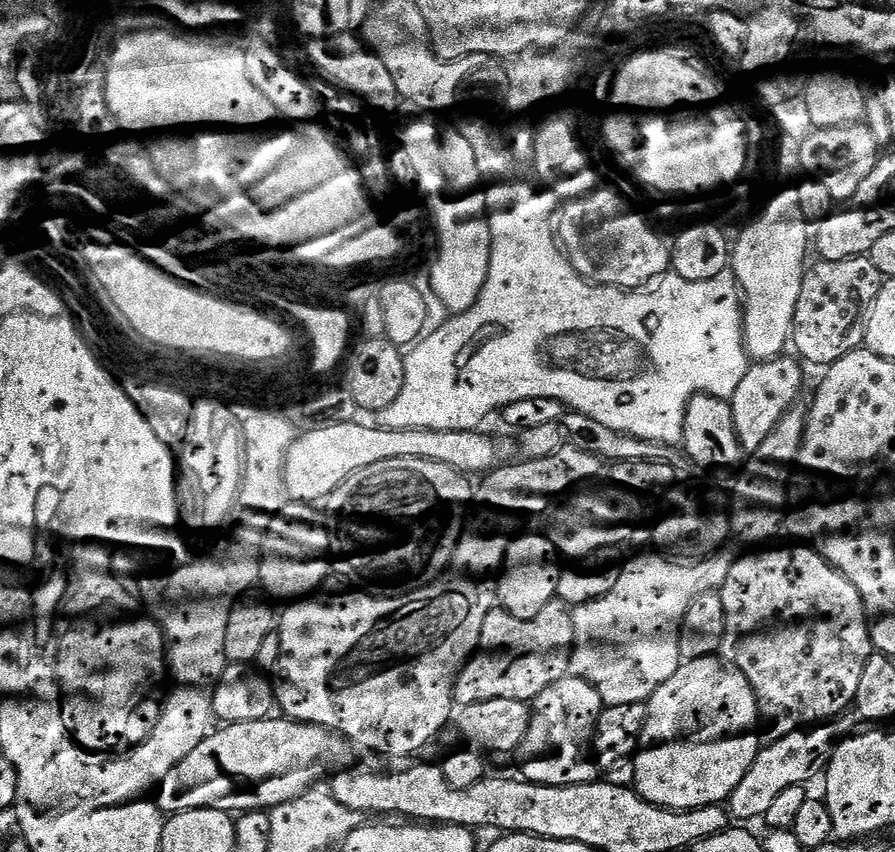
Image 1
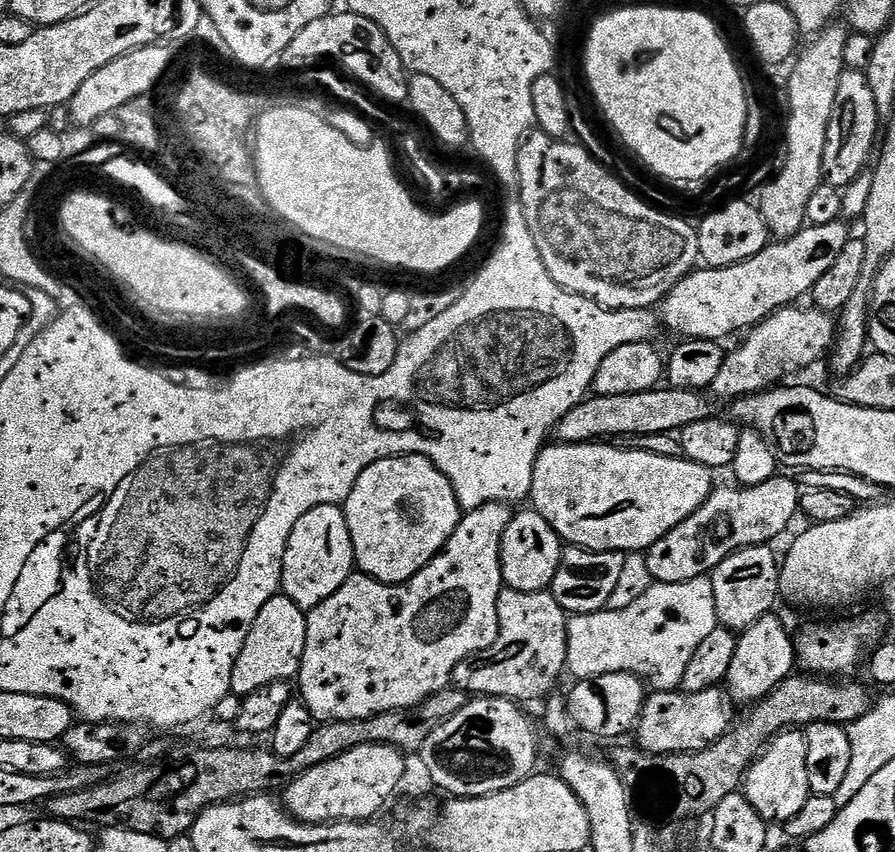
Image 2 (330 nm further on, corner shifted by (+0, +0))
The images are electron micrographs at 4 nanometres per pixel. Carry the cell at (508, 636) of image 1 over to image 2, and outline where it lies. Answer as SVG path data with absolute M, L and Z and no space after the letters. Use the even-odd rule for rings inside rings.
M505 587L498 598L500 633L494 646L458 662L452 684L460 691L477 697L500 696L504 700L517 702L543 701L559 682L560 675L566 672L568 621L569 617L562 606L558 606L551 591L519 592Z

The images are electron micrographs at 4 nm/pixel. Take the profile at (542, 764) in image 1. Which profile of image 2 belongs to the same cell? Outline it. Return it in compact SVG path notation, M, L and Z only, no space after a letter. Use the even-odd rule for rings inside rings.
M720 686L710 690L698 690L698 694L690 694L683 690L653 691L645 699L644 709L636 722L635 743L656 756L700 752L709 744L722 739L724 733L732 727L732 708L734 709L732 697Z

